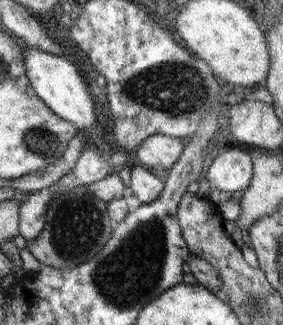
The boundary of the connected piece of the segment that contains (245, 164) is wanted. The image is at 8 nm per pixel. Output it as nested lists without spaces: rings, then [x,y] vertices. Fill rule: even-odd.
[[[237,147],[221,152],[212,163],[207,163],[202,176],[209,181],[209,187],[219,191],[245,191],[251,185],[253,163],[251,155]]]

